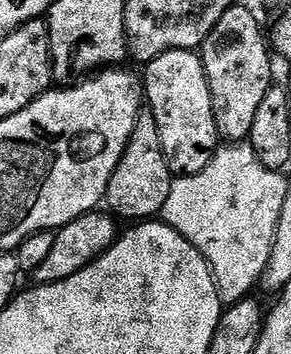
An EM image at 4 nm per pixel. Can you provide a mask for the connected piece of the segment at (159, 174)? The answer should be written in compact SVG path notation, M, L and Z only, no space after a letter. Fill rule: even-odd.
M141 112L134 124L130 142L126 144L126 152L118 168L114 168L114 176L110 176L106 195L107 209L121 219L122 217L136 218L132 220L155 219L163 211L173 181L174 176L166 164L166 156L162 156L162 140L158 136L158 124L152 113Z

